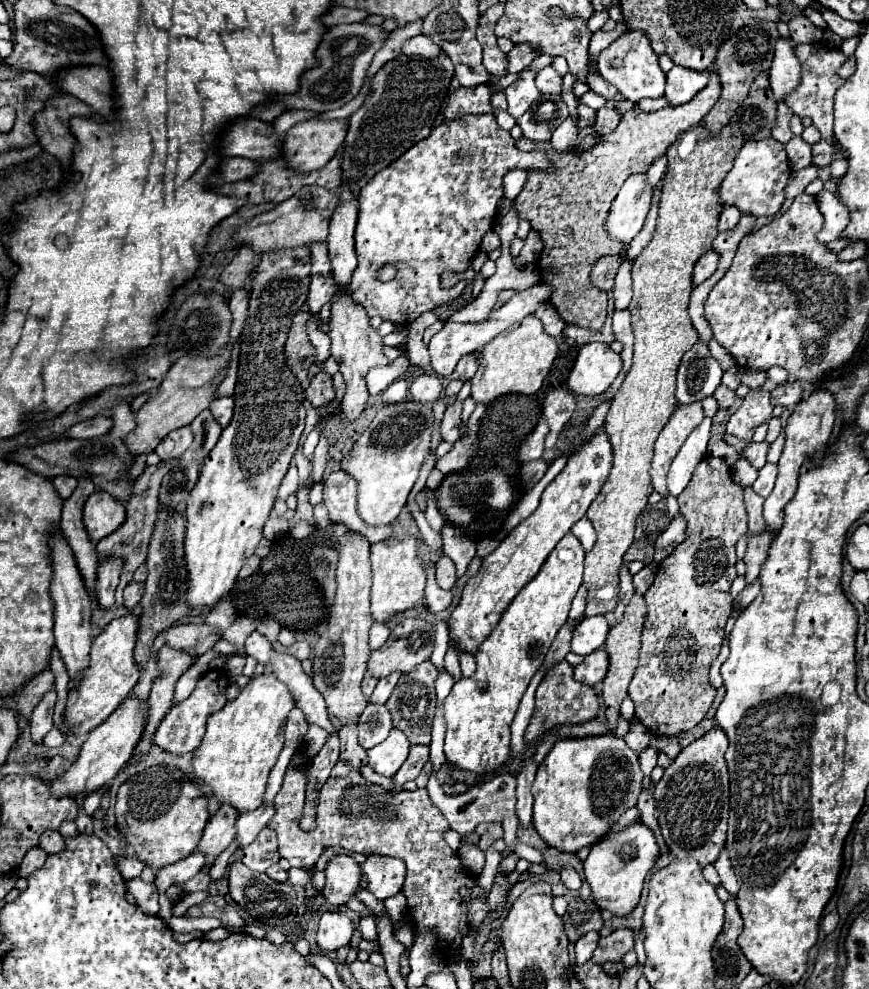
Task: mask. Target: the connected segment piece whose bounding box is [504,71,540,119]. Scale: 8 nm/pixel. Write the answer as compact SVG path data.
M524 73L520 77L520 81L516 81L514 85L510 85L508 89L504 89L506 97L508 97L508 113L518 119L520 115L524 115L524 111L538 99L540 91L534 85L534 73Z

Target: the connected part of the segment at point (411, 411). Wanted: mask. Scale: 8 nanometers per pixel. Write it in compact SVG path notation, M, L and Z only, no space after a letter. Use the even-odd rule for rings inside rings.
M414 399L384 407L370 427L358 437L352 449L342 457L340 469L356 481L358 515L366 525L388 525L396 521L402 505L412 491L424 455L430 449L432 409Z

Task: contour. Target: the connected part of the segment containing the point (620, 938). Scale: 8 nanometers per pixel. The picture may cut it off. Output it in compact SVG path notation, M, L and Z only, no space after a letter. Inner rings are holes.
M616 929L608 937L600 937L592 959L598 965L618 963L632 949L634 949L634 933L632 933L632 929Z

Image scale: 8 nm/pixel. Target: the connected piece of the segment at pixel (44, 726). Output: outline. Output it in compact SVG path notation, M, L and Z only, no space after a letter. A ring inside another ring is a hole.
M48 691L46 697L36 705L32 717L30 717L30 737L34 743L42 743L44 735L54 727L52 713L56 705L56 691Z

